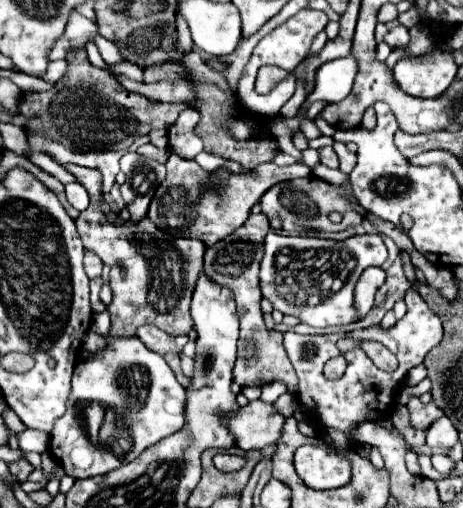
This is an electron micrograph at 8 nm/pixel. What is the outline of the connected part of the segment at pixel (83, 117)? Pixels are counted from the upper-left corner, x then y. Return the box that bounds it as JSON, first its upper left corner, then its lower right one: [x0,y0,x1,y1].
[20,49,186,149]

